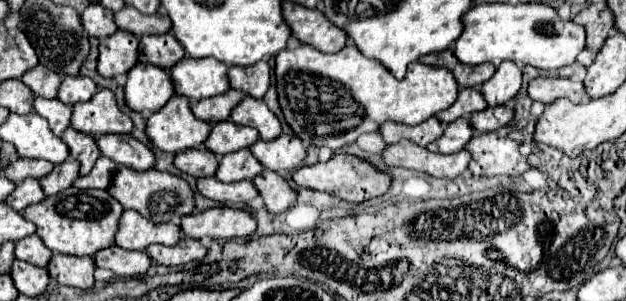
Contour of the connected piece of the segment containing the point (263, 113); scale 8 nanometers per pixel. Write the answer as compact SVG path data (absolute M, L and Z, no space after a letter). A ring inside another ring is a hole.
M246 96L242 104L232 110L230 120L242 126L254 126L260 132L262 140L274 140L282 134L282 124L276 114L268 110L264 100L254 100L252 96Z

